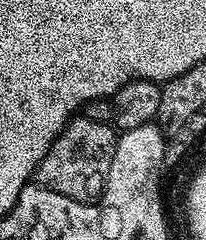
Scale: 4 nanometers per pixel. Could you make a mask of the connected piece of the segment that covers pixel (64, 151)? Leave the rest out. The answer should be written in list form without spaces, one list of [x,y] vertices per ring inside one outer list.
[[[82,117],[70,119],[63,132],[49,145],[49,153],[37,165],[34,182],[41,187],[61,193],[70,199],[94,201],[103,194],[109,177],[109,165],[113,165],[117,131],[111,123],[89,121]]]

